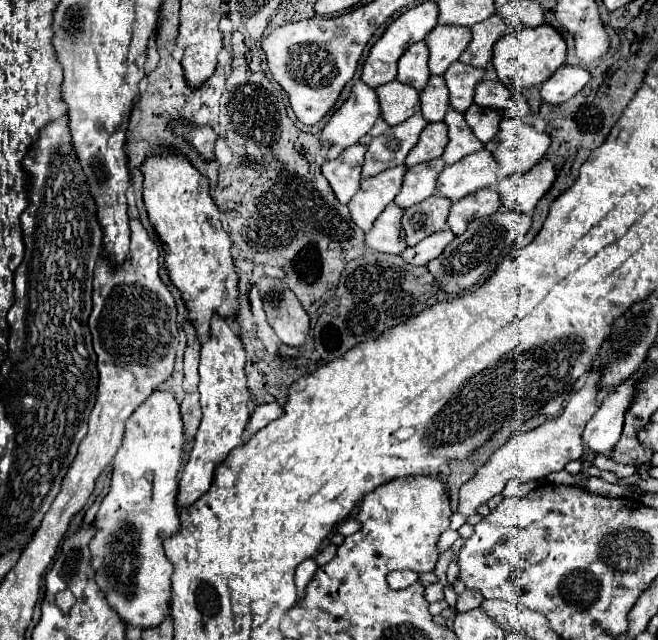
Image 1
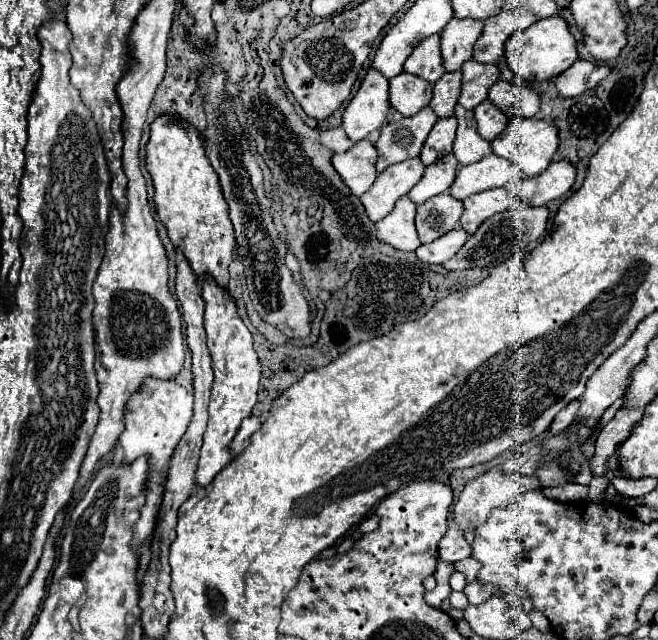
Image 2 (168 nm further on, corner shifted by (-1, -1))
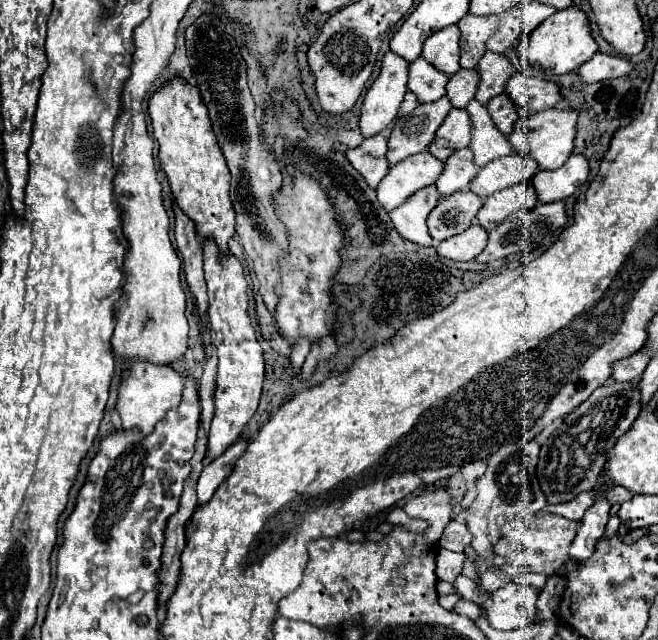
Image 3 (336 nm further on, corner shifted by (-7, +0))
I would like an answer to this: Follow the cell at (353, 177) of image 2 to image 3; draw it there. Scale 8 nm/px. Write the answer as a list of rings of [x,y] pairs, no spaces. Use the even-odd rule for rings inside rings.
[[[384,135],[368,137],[356,149],[346,151],[346,157],[352,163],[352,167],[356,167],[356,171],[364,175],[364,179],[370,183],[372,189],[376,189],[378,183],[388,173],[386,151],[388,151],[388,139]]]

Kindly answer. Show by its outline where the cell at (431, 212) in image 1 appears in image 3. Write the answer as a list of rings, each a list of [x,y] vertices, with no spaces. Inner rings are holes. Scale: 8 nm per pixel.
[[[458,191],[442,197],[442,201],[432,209],[428,217],[428,229],[432,239],[444,241],[466,231],[482,205],[484,201],[472,191]]]

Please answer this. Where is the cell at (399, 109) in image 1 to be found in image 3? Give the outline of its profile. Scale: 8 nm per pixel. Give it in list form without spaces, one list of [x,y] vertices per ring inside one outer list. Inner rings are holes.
[[[418,57],[410,65],[410,77],[408,77],[408,89],[416,93],[418,101],[432,103],[446,95],[446,83],[450,77],[442,71],[438,71],[432,63],[428,63],[424,57]]]

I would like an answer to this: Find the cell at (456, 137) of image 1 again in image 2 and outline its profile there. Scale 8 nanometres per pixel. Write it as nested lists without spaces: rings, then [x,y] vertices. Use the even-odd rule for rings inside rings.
[[[458,104],[454,116],[458,120],[458,130],[456,130],[456,140],[454,140],[454,146],[452,146],[452,154],[456,156],[458,164],[466,166],[470,162],[478,162],[480,158],[490,154],[492,152],[490,142],[482,140],[482,136],[476,130],[474,112],[466,110]]]

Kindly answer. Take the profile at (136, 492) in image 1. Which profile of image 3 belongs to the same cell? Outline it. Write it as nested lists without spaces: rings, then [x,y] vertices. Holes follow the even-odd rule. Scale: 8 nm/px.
[[[130,361],[128,369],[120,373],[120,385],[118,385],[118,401],[116,409],[122,417],[122,427],[132,429],[140,427],[144,435],[150,435],[154,431],[154,425],[164,419],[166,411],[174,409],[182,399],[182,377],[170,367],[170,365],[158,365],[150,361]]]

